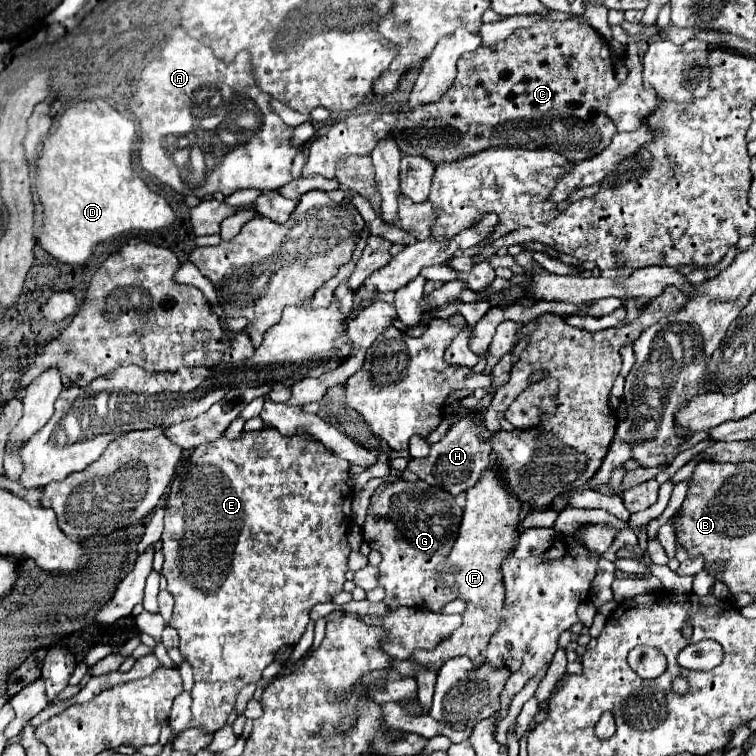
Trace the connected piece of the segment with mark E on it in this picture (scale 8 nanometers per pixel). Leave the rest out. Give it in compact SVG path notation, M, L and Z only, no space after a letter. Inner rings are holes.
M264 427L262 431L242 431L238 439L228 439L228 437L218 437L212 443L204 443L192 451L188 457L188 467L182 467L174 481L170 483L170 493L166 499L166 517L164 517L164 533L162 533L162 553L164 553L164 577L168 581L168 591L172 593L176 605L174 613L170 619L170 625L178 631L180 635L180 651L182 655L190 661L194 669L194 689L192 689L192 721L190 727L200 727L204 731L218 731L220 727L226 725L232 709L234 709L234 699L238 691L246 683L260 681L264 667L268 667L274 661L274 653L280 647L296 645L298 639L302 637L306 625L308 625L308 615L310 609L316 603L330 601L336 593L342 591L344 585L344 573L348 571L348 541L346 541L346 531L352 521L350 517L350 499L352 499L352 489L346 485L348 479L348 467L344 459L338 459L336 455L330 455L322 443L314 439L304 439L300 435L284 437L274 427Z

